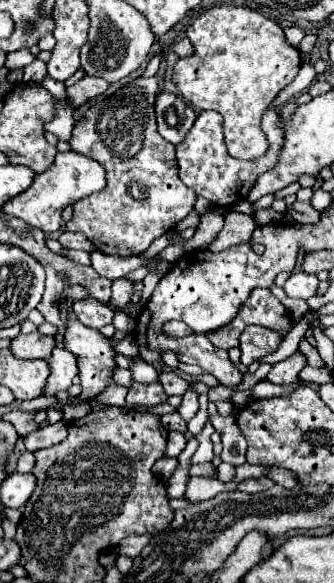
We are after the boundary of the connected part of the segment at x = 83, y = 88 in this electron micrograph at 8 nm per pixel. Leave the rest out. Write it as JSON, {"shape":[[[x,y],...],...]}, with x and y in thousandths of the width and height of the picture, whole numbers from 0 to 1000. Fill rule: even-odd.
{"shape":[[[251,130],[240,141],[228,141],[222,148],[204,148],[198,151],[198,165],[204,165],[204,178],[216,185],[234,185],[246,182],[251,175],[311,161],[323,151],[323,144],[311,137],[293,137],[281,130]]]}

